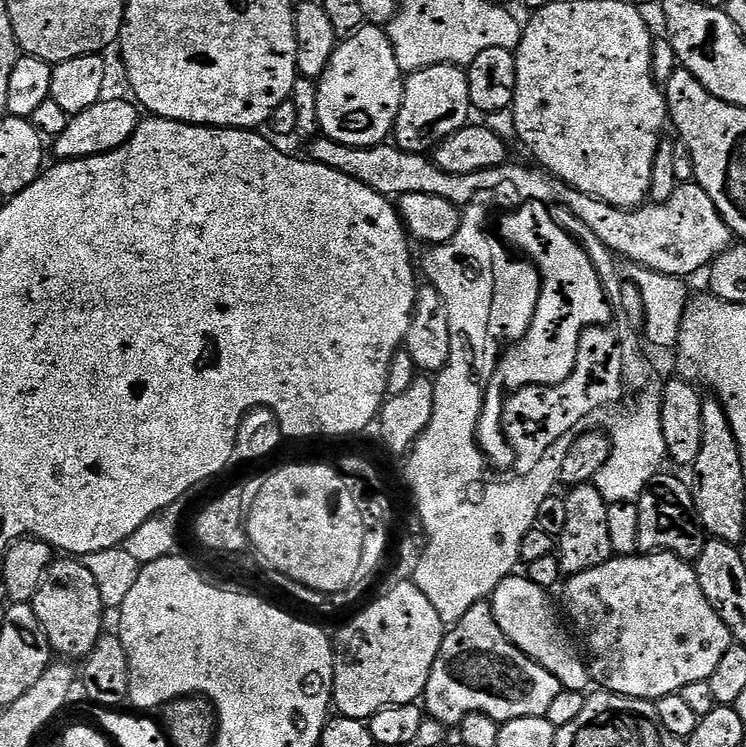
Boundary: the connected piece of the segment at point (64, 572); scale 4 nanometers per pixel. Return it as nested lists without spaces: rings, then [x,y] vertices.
[[[76,558],[60,559],[54,564],[56,571],[54,579],[45,584],[34,601],[34,607],[38,616],[42,618],[42,626],[46,626],[46,634],[50,638],[53,649],[59,655],[61,652],[64,655],[61,657],[64,658],[76,658],[72,656],[84,658],[94,650],[100,637],[105,635],[106,607],[99,583],[87,566]]]

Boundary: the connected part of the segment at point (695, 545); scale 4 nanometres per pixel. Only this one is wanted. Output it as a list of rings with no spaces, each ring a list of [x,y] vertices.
[[[661,474],[638,500],[640,505],[640,548],[645,553],[673,552],[683,560],[695,562],[709,542],[696,504],[696,494],[691,483],[676,476]]]

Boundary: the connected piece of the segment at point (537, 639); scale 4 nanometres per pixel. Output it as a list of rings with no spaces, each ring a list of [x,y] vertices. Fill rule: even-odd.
[[[513,574],[496,587],[490,597],[490,603],[496,621],[502,626],[510,643],[518,646],[527,656],[534,658],[542,667],[557,676],[563,689],[587,693],[588,683],[591,685],[594,680],[593,673],[585,657],[576,653],[576,648],[572,645],[567,630],[560,625],[560,616],[548,596],[551,596],[549,589],[538,586],[529,580],[527,575]]]

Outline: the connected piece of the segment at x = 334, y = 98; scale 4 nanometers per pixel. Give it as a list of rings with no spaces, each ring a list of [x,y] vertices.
[[[380,26],[359,28],[343,42],[337,43],[336,52],[328,63],[328,69],[319,77],[318,118],[325,137],[352,147],[374,147],[383,144],[393,135],[396,119],[404,101],[405,69],[401,68],[392,39]]]

